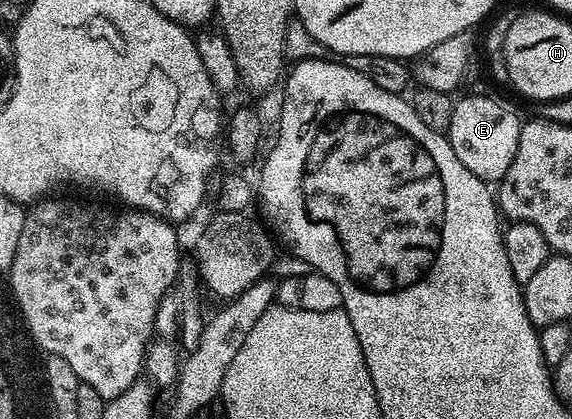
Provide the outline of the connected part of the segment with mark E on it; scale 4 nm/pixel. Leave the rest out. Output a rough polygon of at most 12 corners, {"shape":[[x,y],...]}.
{"shape":[[486,95],[455,102],[448,138],[487,185],[508,173],[523,120]]}

